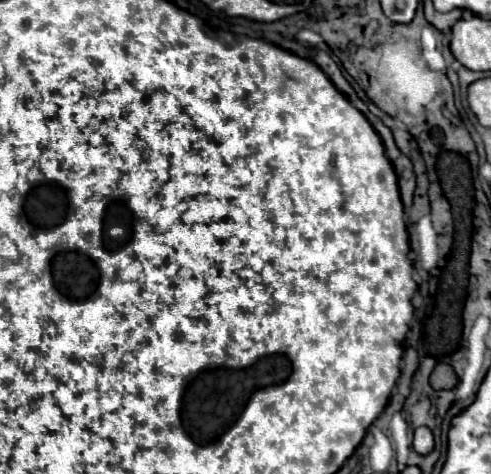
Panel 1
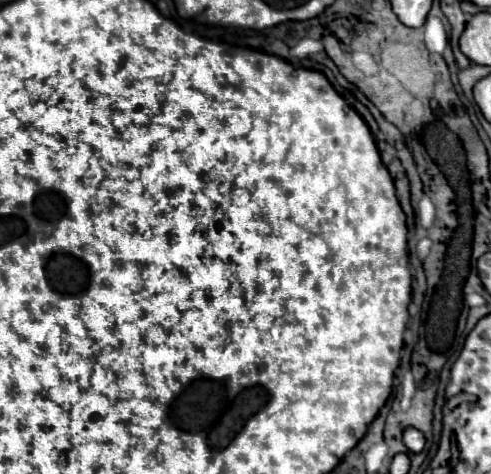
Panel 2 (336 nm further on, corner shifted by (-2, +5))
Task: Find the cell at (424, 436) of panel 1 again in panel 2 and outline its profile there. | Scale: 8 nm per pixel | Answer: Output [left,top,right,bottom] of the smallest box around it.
[403,427,425,453]

